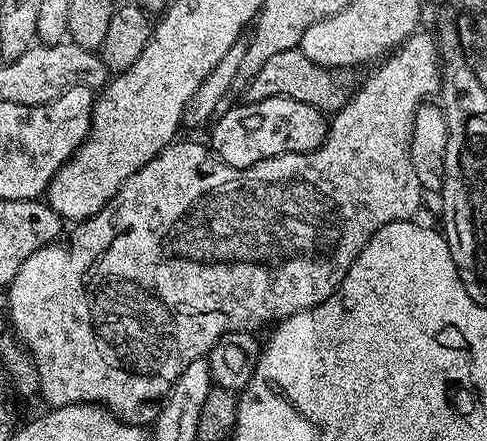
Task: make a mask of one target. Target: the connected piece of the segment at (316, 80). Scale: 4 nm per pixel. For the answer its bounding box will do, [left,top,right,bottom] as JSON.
[247,47,350,114]

